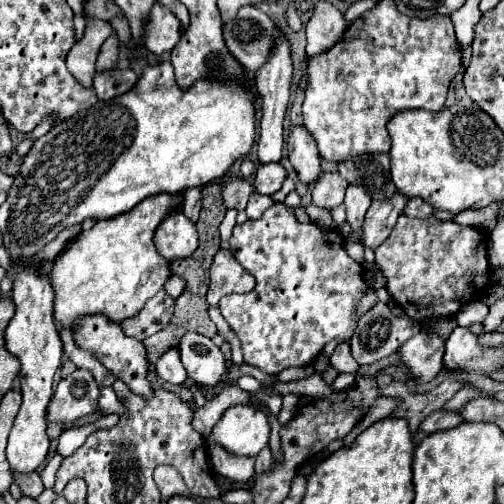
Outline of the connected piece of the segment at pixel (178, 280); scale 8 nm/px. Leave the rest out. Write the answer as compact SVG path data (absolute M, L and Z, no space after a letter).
M171 276L163 288L165 288L165 292L169 292L169 296L173 300L177 300L177 296L181 296L181 292L185 288L185 280L181 276Z

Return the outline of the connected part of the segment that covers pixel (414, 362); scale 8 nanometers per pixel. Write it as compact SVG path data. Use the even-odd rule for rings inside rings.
M421 332L401 346L401 360L421 382L429 382L443 368L443 356L445 340L439 334Z

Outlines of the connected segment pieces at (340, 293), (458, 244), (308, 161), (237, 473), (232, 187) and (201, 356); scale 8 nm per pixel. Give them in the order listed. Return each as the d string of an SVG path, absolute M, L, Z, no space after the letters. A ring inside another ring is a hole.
M275 202L265 210L261 220L247 220L233 228L229 240L235 260L257 280L255 288L247 294L229 294L219 302L219 310L231 330L241 340L243 358L247 364L277 374L283 368L309 366L329 342L347 342L359 322L359 302L369 292L365 278L365 266L355 262L343 248L343 236L335 228L321 228L315 222L297 222L293 208L283 202Z
M401 214L385 244L375 250L375 264L385 278L385 288L391 298L405 310L411 320L419 324L425 324L433 318L455 316L463 304L481 300L491 286L487 232L479 232L477 228L465 228L457 222L443 222L433 216L425 220L415 220Z
M289 126L289 138L287 138L287 152L289 162L297 170L301 182L313 184L319 174L319 152L313 136L309 136L309 130L305 126Z
M211 448L209 450L209 464L211 468L221 474L223 478L227 480L233 480L233 482L243 482L243 480L249 480L255 470L253 470L253 458L237 458L237 456L229 456L225 450L221 448Z
M223 176L221 178L221 186L223 186L223 192L221 192L221 198L225 202L227 208L237 208L237 210L245 210L247 206L247 198L249 194L253 192L253 186L247 184L245 180L241 178L227 178Z
M187 332L179 342L181 362L195 384L217 386L227 372L227 358L213 344L211 338L205 338L197 332Z

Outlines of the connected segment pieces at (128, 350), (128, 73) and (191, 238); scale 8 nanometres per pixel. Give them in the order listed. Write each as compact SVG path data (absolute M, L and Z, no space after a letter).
M85 316L77 320L77 330L73 332L73 336L75 336L77 346L93 352L99 358L99 362L105 368L109 368L111 374L115 374L121 382L129 386L131 392L137 392L137 396L141 398L153 396L153 386L149 384L149 378L147 378L149 362L145 358L145 346L143 342L133 340L131 336L125 336L119 324L109 322L105 316Z
M115 68L109 72L101 72L95 76L93 86L99 100L109 100L129 92L137 84L137 74L131 68Z
M181 208L171 210L167 218L155 230L155 246L159 254L167 260L187 258L197 248L195 224L181 212Z

